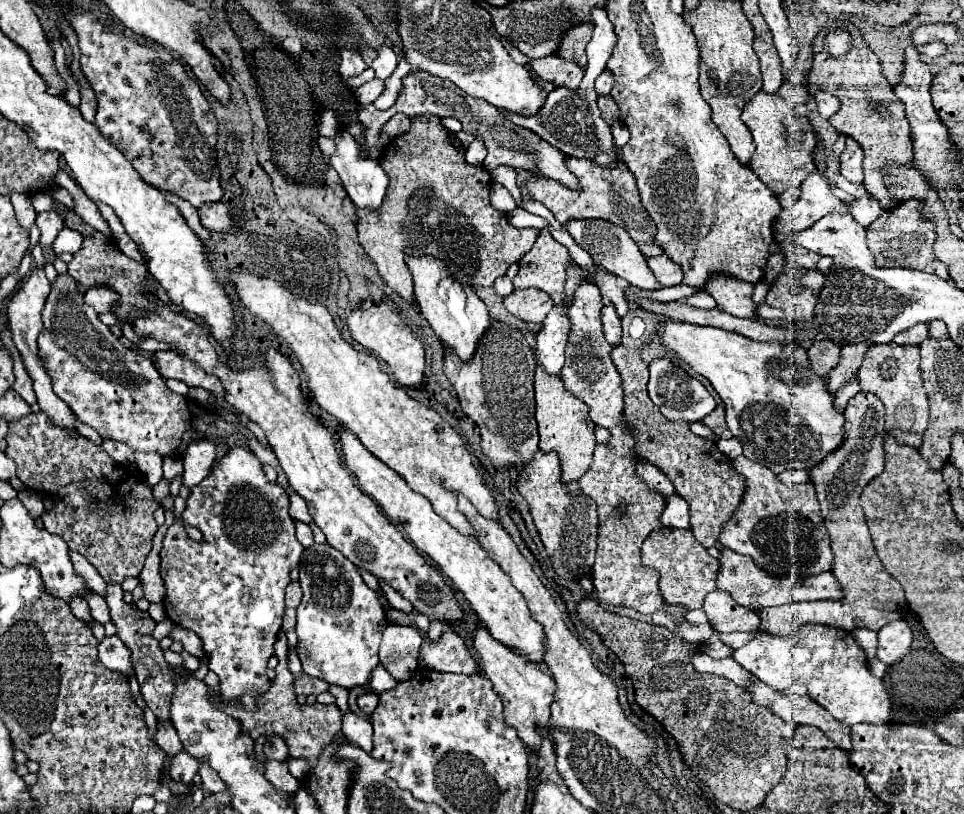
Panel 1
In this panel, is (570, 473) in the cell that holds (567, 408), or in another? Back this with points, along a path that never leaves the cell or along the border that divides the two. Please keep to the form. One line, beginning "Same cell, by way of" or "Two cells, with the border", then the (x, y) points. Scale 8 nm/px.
Same cell, by way of (565, 441)

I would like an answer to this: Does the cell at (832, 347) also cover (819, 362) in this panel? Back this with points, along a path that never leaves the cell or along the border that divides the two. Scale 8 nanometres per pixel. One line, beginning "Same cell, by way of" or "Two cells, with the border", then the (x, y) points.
Same cell, by way of (828, 357)

